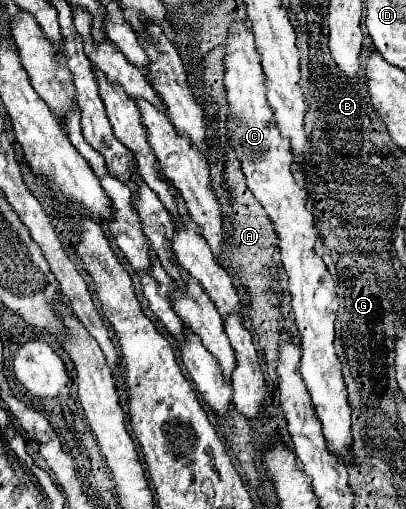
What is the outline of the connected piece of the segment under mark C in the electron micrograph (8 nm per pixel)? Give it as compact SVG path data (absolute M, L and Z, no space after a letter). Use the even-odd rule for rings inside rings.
M237 22L231 26L229 36L225 40L225 58L223 58L223 86L227 92L227 142L233 148L237 160L241 162L241 172L245 174L247 188L263 206L265 214L273 222L273 230L279 238L279 254L283 270L289 278L289 294L291 306L295 314L295 324L301 334L301 376L309 388L315 414L323 422L323 434L327 446L333 454L337 454L345 464L351 462L349 446L351 446L351 406L347 402L347 388L343 384L341 362L335 354L335 332L333 322L337 316L337 292L331 274L327 272L321 256L315 252L315 218L311 210L307 210L307 192L299 188L291 174L293 152L289 148L289 140L279 134L279 128L273 120L273 108L269 108L263 84L263 70L259 62L259 52L255 50L253 34L243 24Z

